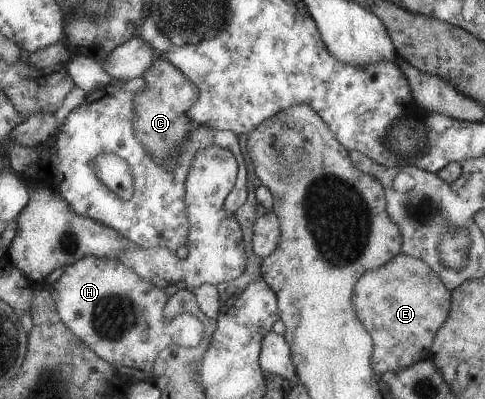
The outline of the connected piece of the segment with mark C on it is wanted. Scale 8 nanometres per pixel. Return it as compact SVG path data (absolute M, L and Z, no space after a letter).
M153 59L141 77L144 79L145 89L132 93L134 95L132 131L134 131L136 139L142 143L142 147L152 155L154 163L162 165L164 169L172 169L174 153L180 149L184 139L188 139L188 135L192 135L192 129L200 127L200 125L192 123L192 119L188 117L188 109L199 98L199 89L183 72L178 71L164 59Z

